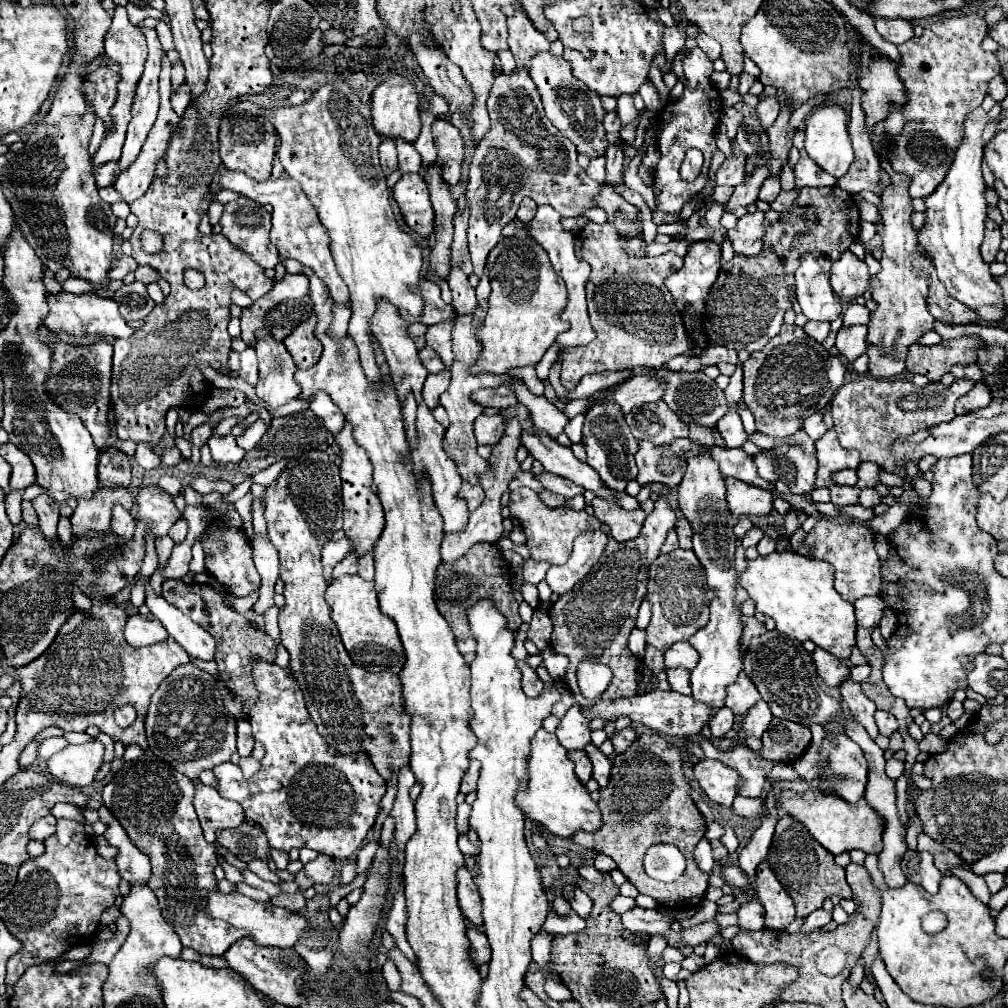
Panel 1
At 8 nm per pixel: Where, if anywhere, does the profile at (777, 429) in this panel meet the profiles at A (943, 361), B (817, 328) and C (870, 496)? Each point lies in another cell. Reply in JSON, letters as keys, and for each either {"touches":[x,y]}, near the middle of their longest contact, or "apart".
{"A":"apart","B":{"touches":[810,335]},"C":"apart"}

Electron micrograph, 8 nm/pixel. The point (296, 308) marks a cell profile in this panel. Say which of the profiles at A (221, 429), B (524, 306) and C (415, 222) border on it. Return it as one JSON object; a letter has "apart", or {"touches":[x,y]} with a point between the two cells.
{"A":"apart","B":"apart","C":"apart"}

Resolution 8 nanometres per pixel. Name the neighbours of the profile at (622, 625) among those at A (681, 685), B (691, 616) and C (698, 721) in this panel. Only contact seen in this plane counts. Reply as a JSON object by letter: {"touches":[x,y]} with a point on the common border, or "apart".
{"A":"apart","B":{"touches":[648,575]},"C":{"touches":[618,698]}}

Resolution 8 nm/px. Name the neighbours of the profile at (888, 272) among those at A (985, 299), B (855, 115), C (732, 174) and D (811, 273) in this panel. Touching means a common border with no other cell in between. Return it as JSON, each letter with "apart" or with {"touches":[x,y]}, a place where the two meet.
{"A":{"touches":[916,241]},"B":{"touches":[887,174]},"C":"apart","D":"apart"}

